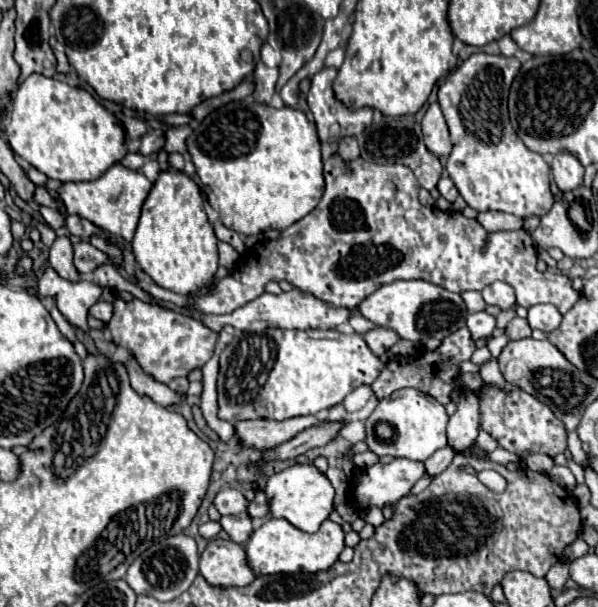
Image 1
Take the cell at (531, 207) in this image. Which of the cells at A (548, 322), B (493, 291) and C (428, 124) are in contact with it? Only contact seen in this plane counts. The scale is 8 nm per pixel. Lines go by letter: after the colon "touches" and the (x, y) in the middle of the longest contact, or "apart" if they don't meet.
A: apart
B: apart
C: touches (447, 127)

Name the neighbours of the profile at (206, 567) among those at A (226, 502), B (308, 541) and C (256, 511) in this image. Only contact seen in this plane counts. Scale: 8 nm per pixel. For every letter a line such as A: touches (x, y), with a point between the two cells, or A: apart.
A: apart
B: touches (247, 560)
C: apart

